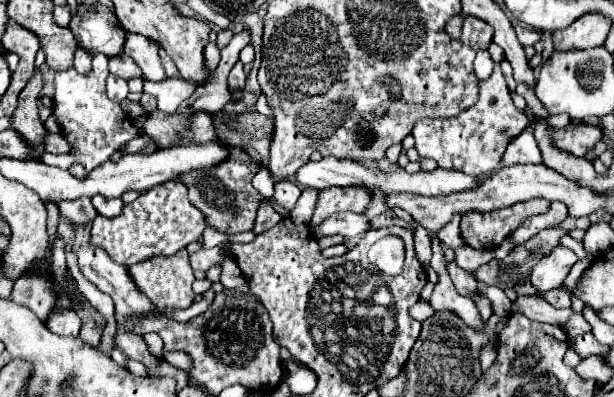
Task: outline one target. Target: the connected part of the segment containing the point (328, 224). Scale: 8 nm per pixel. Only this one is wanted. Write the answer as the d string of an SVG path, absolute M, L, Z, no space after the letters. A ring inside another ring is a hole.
M342 211L336 215L330 215L320 225L310 225L316 239L326 235L342 235L346 239L356 237L362 231L370 229L370 221L366 215L356 215L352 211Z

